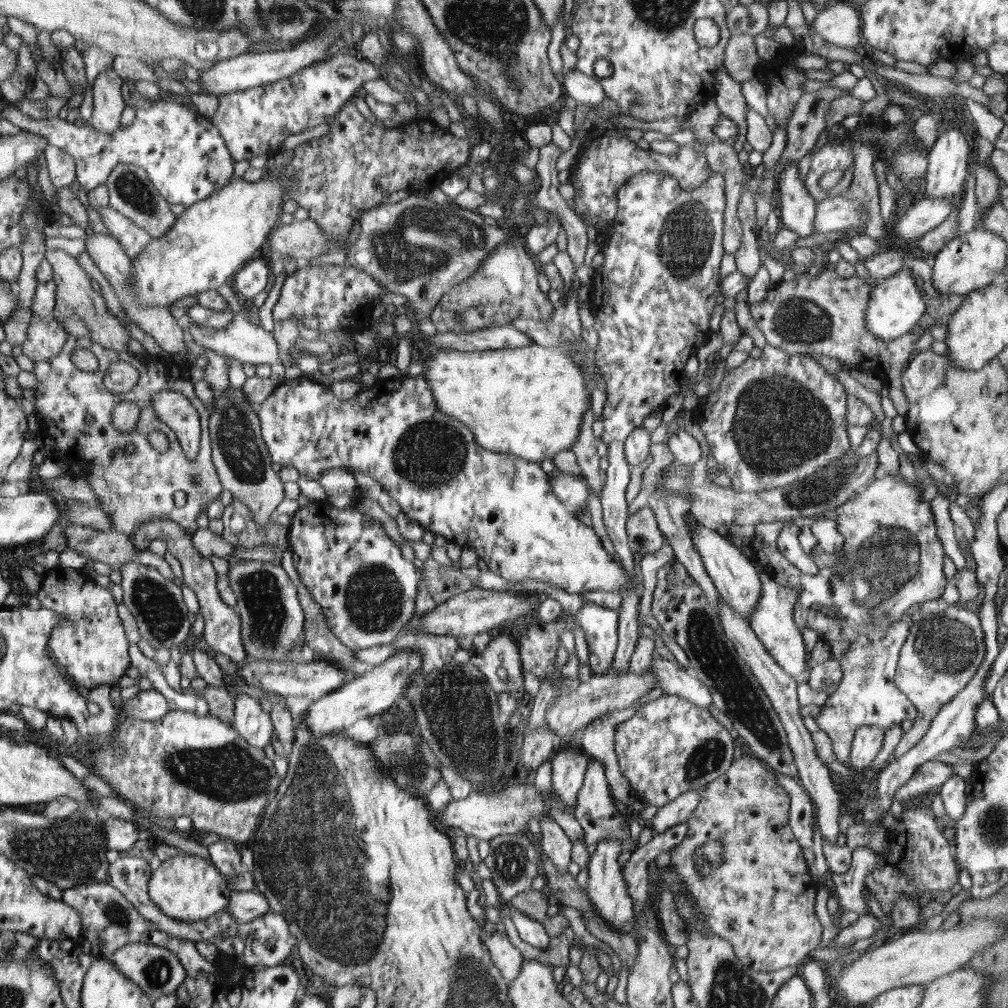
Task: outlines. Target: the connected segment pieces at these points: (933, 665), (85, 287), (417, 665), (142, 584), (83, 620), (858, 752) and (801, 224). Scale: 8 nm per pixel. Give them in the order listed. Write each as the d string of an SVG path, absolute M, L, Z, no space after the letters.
M942 597L937 598L936 603L938 610L934 614L927 613L924 620L920 616L911 619L910 636L900 648L896 687L911 700L918 716L913 728L901 736L894 750L895 758L910 750L926 734L932 719L960 690L966 688L986 656L984 631L977 610L962 604L949 605Z
M48 249L45 252L45 258L52 267L53 280L58 286L54 320L58 320L68 334L90 338L129 359L132 355L128 351L129 330L109 312L103 296L92 288L90 276L82 269L78 261L62 249Z
M399 650L384 663L371 667L362 676L347 680L341 687L312 701L305 712L305 716L303 716L306 728L316 738L320 738L320 736L326 736L330 732L340 732L340 730L352 726L356 720L368 718L370 714L378 714L382 710L388 710L396 700L402 698L402 693L408 687L414 671L422 668L422 664L422 654Z
M136 562L124 564L122 567L124 600L128 612L134 616L142 639L157 651L166 648L188 647L191 641L193 616L182 598L181 588L176 580L166 580L153 567Z
M59 565L43 577L37 598L41 608L56 611L66 618L66 621L56 625L56 629L52 629L48 646L56 662L64 666L70 680L88 690L102 684L118 684L130 668L128 640L116 610L118 598L122 598L122 594L116 596L114 590L102 588L88 578L84 570L62 568Z
M860 726L854 734L849 762L856 770L869 770L882 750L885 730L878 726Z
M799 161L784 164L778 172L781 199L780 212L785 228L798 238L810 238L815 232L816 200L809 195L800 176Z

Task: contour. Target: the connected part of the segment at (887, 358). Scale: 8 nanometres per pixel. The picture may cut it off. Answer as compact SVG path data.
M828 265L825 270L812 273L797 270L797 275L793 280L782 280L780 283L774 284L764 302L749 304L748 307L750 307L752 319L756 321L760 331L764 333L768 345L786 350L788 354L810 354L811 352L823 354L846 364L848 371L852 372L859 368L859 370L865 369L877 374L883 379L883 384L888 387L888 398L896 407L897 414L906 416L909 406L903 391L901 376L906 364L913 356L914 344L920 339L920 334L908 332L900 338L884 342L884 340L880 340L868 332L868 328L866 328L866 307L868 307L869 294L881 280L882 278L870 276L861 278L856 272L852 277L844 278L835 271L835 265Z

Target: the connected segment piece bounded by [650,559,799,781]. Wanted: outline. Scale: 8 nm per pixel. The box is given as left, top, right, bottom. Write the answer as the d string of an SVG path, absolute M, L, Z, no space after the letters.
M677 559L658 569L653 592L651 614L658 620L664 632L674 638L686 652L691 672L710 690L712 705L725 715L734 730L738 730L752 757L759 759L775 772L786 774L795 781L799 772L789 747L787 731L778 712L771 706L759 679L736 650L735 643L727 637L714 604L706 599L700 584L691 578L687 568Z

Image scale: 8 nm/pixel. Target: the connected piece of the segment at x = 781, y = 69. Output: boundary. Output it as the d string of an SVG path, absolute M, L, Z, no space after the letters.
M795 41L790 46L782 46L781 55L758 64L755 69L756 77L766 88L768 112L774 114L778 127L788 128L792 110L804 94L800 85L808 80L802 76L806 70L796 64L803 53L802 44Z

